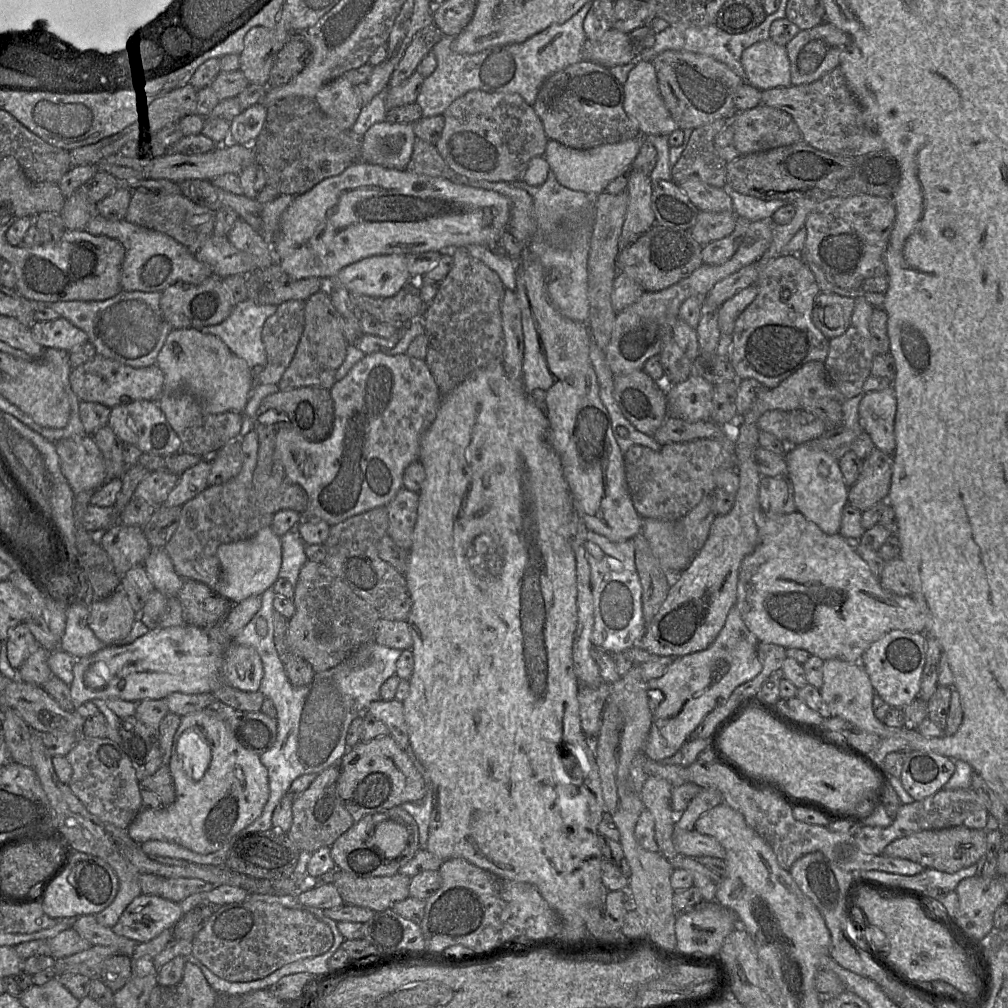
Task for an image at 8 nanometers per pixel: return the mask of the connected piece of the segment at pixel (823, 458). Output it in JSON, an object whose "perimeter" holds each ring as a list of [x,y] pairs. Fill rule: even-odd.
{"perimeter":[[[809,443],[790,446],[785,455],[786,476],[794,489],[796,510],[814,522],[829,535],[840,533],[842,510],[848,503],[848,486],[845,484],[838,459],[829,453],[812,447]]]}

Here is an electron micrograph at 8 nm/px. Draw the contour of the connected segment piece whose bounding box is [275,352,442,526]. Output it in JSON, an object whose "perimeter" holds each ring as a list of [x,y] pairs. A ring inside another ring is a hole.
{"perimeter":[[[382,352],[366,354],[329,392],[334,401],[334,426],[326,440],[312,443],[293,428],[281,427],[276,432],[275,444],[285,477],[300,485],[308,495],[302,519],[323,520],[332,526],[386,506],[396,496],[403,487],[405,469],[418,461],[421,439],[436,418],[442,394],[424,360]]]}

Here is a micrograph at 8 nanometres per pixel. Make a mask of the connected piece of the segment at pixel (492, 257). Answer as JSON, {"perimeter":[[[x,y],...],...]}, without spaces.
{"perimeter":[[[479,244],[469,245],[467,249],[472,256],[481,260],[499,276],[505,288],[515,291],[517,263],[507,254],[498,254],[493,249]]]}

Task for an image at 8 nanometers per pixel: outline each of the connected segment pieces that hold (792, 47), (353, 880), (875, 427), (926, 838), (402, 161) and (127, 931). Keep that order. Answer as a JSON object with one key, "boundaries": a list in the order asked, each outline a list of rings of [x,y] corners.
{"boundaries":[[[[823,22],[811,29],[801,30],[786,45],[790,61],[791,84],[810,84],[839,66],[842,52],[849,46],[850,36],[829,22]]],[[[337,870],[334,885],[344,905],[369,908],[374,912],[391,909],[396,902],[410,897],[411,878],[397,873],[391,876],[359,878]]],[[[892,386],[863,393],[858,409],[858,424],[863,432],[869,434],[875,447],[889,455],[896,445],[895,414],[896,397]]],[[[956,826],[942,830],[921,831],[892,841],[882,853],[889,858],[906,859],[920,864],[925,869],[954,874],[975,864],[987,855],[986,833],[984,830]]],[[[375,123],[363,134],[360,160],[404,170],[410,161],[415,139],[413,123]]],[[[141,893],[125,908],[111,930],[118,936],[124,936],[137,943],[143,943],[157,937],[166,929],[172,929],[182,916],[183,913],[178,903]]]]}

